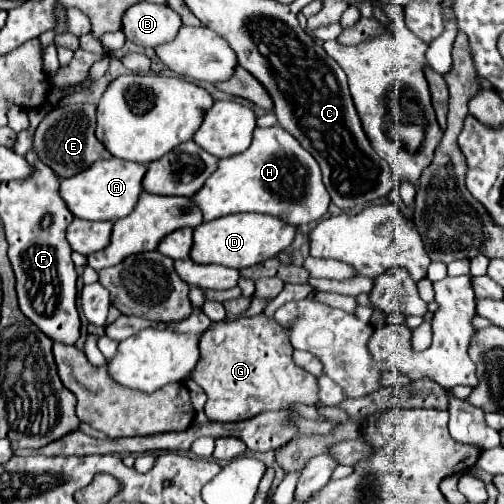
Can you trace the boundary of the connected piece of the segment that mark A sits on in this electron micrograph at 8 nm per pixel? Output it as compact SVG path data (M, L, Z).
M121 158L99 160L91 168L65 178L61 182L61 196L67 202L67 208L75 214L75 218L83 220L117 220L131 214L141 192L143 192L143 176L145 166L139 162L127 162Z

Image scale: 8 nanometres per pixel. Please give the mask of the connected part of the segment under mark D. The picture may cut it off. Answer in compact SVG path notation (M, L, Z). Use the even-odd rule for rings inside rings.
M237 213L203 222L195 228L195 248L191 248L191 258L197 264L221 264L227 268L247 268L275 258L295 240L297 228L283 222L281 218L259 213Z

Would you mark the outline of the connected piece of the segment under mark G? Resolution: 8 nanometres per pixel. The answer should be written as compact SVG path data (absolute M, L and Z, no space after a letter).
M265 314L253 318L239 318L239 320L221 320L213 322L207 332L201 336L201 352L203 360L199 360L199 368L191 374L191 378L205 390L207 404L205 414L213 422L239 422L245 418L253 418L267 410L281 410L289 408L291 404L317 404L317 378L307 370L295 366L291 360L293 348L287 340L287 332L279 328L273 320L267 320Z

